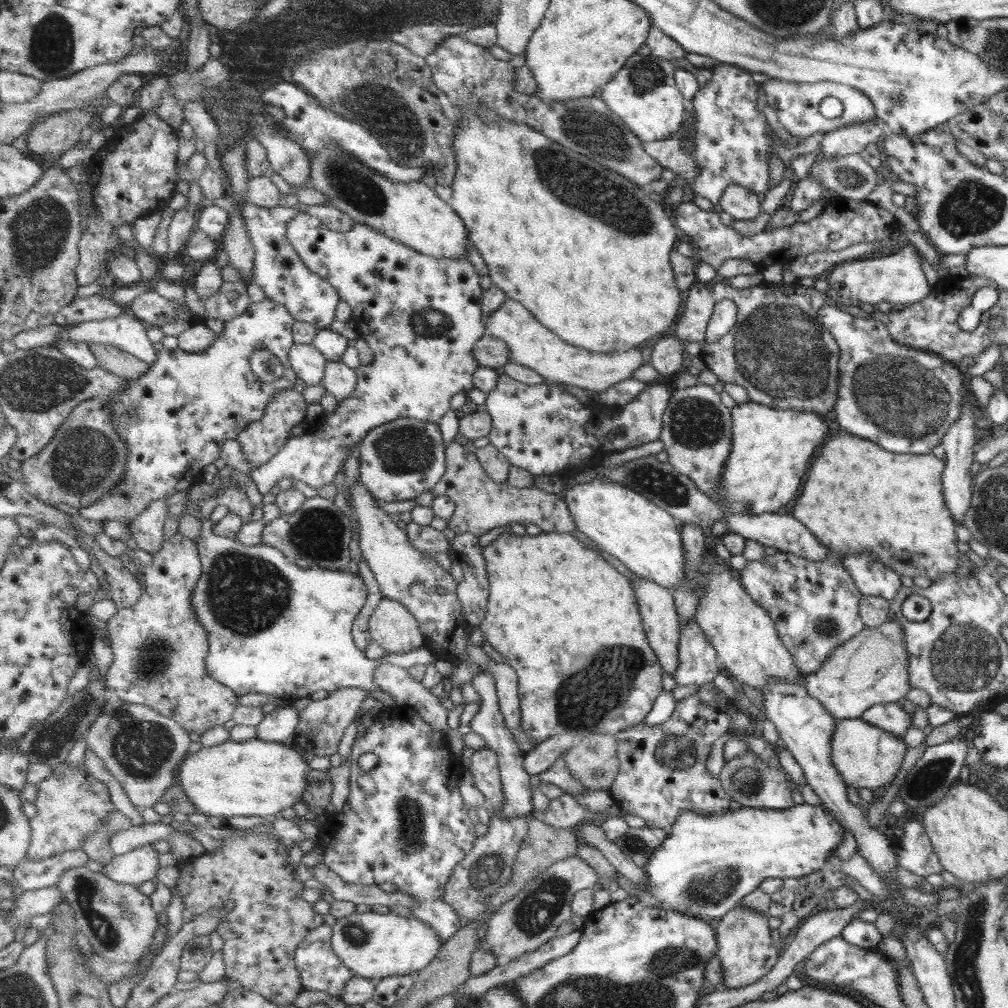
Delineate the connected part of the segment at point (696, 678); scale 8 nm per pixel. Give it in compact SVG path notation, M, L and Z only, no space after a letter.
M692 620L690 624L683 622L680 648L680 667L674 674L678 685L702 687L720 674L716 649L706 639L698 620Z

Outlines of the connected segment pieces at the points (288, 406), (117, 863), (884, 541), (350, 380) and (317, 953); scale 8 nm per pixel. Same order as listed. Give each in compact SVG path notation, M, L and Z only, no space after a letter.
M292 387L276 394L271 405L267 407L265 416L259 422L252 422L248 429L237 438L248 463L253 466L263 466L271 462L288 445L288 440L294 436L298 424L307 422L307 416L308 400L302 392Z
M150 843L128 854L117 854L114 861L106 865L104 870L101 871L117 882L142 886L144 883L151 882L156 877L159 878L158 872L160 872L160 869L160 852Z
M838 432L820 448L820 456L814 460L808 484L804 482L802 494L792 512L809 532L832 551L842 555L870 550L880 562L892 568L900 576L926 576L931 581L944 577L944 573L958 568L958 538L954 519L946 506L943 495L943 474L945 463L931 454L892 454L846 432Z
M328 361L323 386L337 398L338 402L354 398L353 395L359 386L357 369L350 368L343 361Z
M323 925L314 930L308 936L307 941L300 946L296 960L307 990L322 990L322 992L326 992L330 996L342 997L344 996L344 990L348 988L348 982L357 974L340 958L339 954L336 954L333 946L334 934L335 930L332 926Z

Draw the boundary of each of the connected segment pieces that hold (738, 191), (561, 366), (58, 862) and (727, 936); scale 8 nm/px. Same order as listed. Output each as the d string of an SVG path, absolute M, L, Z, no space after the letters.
M731 185L727 187L719 203L722 210L730 214L734 219L748 220L764 213L762 202L764 202L764 198L760 198L760 194L755 191Z
M510 297L494 315L486 318L486 323L488 334L504 340L510 346L514 362L537 370L552 382L581 387L596 395L633 379L634 372L646 364L641 348L602 353L574 346L554 330L550 330L544 322L540 322L538 316L523 302Z
M83 849L66 850L40 861L26 858L14 870L15 882L12 887L16 886L24 891L59 887L66 872L85 866L89 860L89 855Z
M738 906L726 917L714 922L718 932L718 958L724 969L724 988L740 988L760 980L777 963L779 946L774 945L769 928L767 914L751 910L747 906Z

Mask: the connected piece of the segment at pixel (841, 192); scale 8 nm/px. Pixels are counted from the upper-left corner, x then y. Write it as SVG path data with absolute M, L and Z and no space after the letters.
M861 155L835 156L815 162L810 176L822 180L824 185L844 199L865 200L880 183L881 177Z

